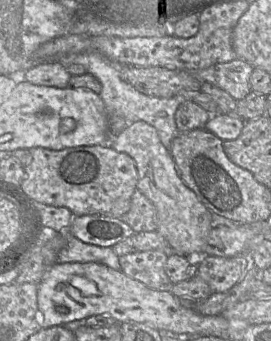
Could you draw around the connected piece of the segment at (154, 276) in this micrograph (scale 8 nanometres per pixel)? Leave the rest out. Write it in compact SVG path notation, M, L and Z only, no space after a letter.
M149 250L119 257L120 270L128 277L158 291L172 291L173 283L165 273L169 252Z

